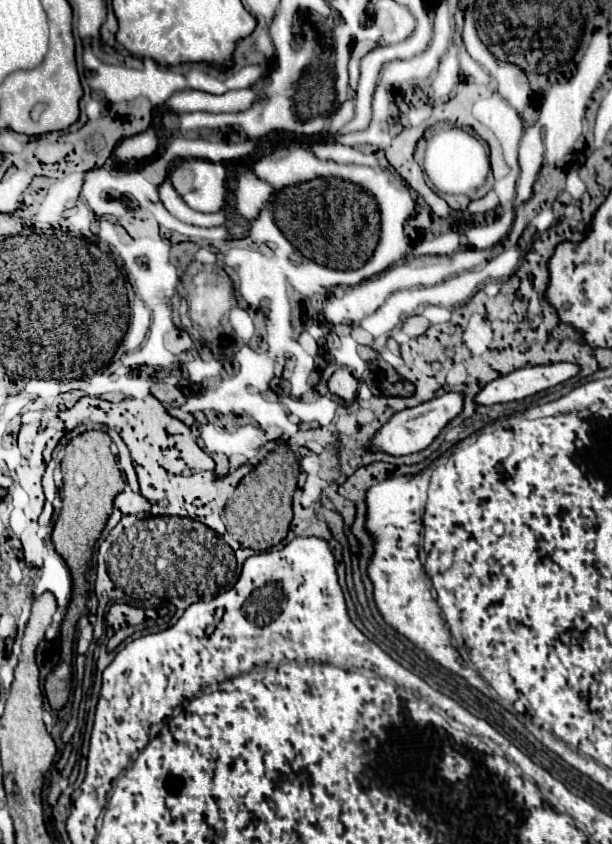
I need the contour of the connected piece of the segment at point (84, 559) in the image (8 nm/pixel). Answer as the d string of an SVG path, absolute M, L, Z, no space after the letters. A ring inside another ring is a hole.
M86 431L74 437L66 445L66 453L62 459L62 501L64 507L54 525L52 543L56 551L64 557L66 565L72 573L72 583L86 583L84 571L92 557L92 549L106 527L108 517L114 509L114 497L124 491L126 483L122 473L116 467L116 457L110 451L112 439L102 431Z

